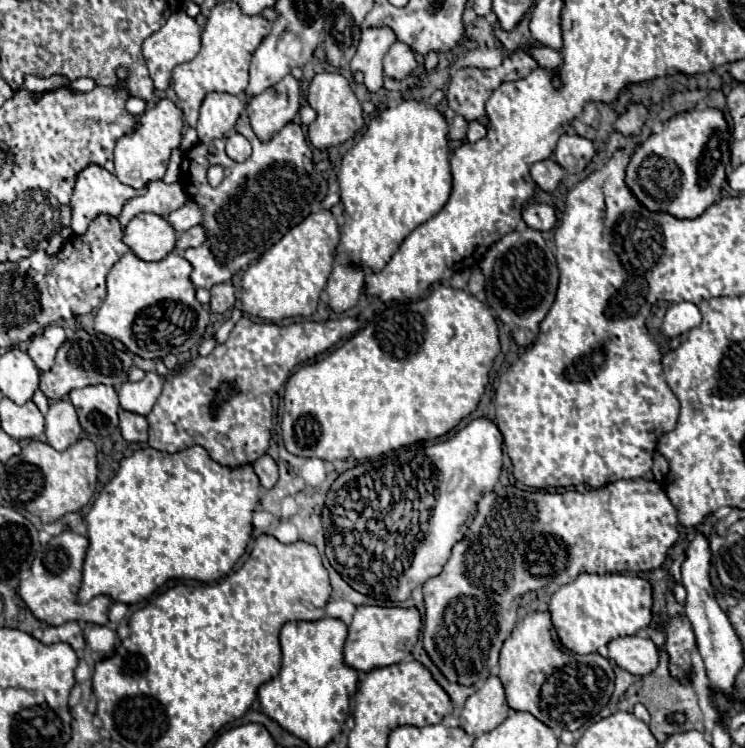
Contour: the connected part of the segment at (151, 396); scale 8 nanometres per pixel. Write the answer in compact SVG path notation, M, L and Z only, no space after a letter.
M147 372L139 382L125 382L119 390L119 402L123 410L147 416L159 398L163 380L155 372Z

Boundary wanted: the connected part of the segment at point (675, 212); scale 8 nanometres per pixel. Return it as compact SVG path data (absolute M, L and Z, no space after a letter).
M715 108L705 110L693 110L685 112L681 116L675 116L675 120L667 120L667 126L659 134L651 134L631 156L631 162L627 166L625 182L639 200L639 204L647 206L647 210L665 212L679 220L691 220L699 218L711 204L721 198L721 190L725 186L725 160L723 156L729 156L729 128L723 118L723 114Z

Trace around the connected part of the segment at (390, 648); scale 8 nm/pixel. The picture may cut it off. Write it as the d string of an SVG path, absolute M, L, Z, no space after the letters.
M359 606L353 622L349 626L349 636L343 650L343 660L349 668L357 672L371 672L375 668L399 664L405 660L419 638L421 618L415 608L379 608L379 606Z

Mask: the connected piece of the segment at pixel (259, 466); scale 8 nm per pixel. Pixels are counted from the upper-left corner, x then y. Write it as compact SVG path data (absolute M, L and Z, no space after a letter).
M261 456L261 458L253 464L253 470L255 470L255 474L259 476L261 486L263 486L265 490L271 490L271 488L275 486L275 482L277 482L277 464L275 464L275 460L273 460L271 456Z

